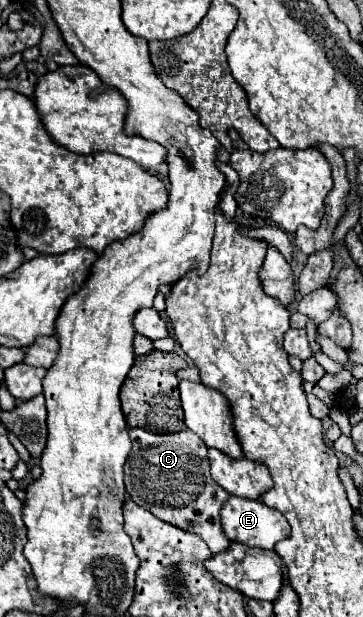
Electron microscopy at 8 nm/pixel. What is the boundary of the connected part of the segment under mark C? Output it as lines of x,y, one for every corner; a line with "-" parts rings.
130,428
130,440
132,440
132,450
124,464
124,482
126,482
126,490
130,498
138,506
150,510
160,520
202,536
202,540
208,544
212,554
224,552
230,540
224,536
224,530
220,524
220,508
224,500
228,500
228,492
224,492
224,488
220,488
210,476
208,446
190,430
182,430
174,434
152,434
152,432
146,432
144,428

